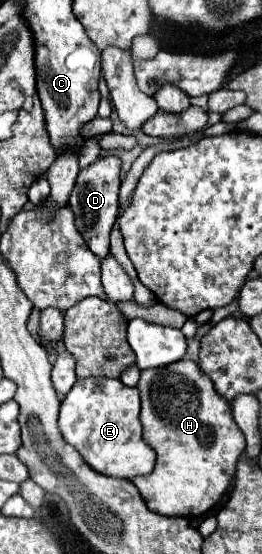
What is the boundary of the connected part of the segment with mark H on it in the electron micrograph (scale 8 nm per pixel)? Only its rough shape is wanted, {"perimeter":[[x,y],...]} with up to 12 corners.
{"perimeter":[[188,359],[142,371],[134,477],[154,513],[206,513],[246,447]]}

